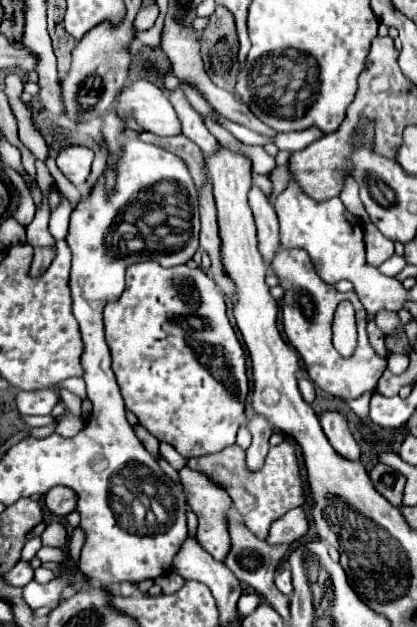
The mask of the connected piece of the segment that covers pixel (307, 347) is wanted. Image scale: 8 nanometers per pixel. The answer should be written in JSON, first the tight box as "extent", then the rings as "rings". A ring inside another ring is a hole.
{"extent":[271,248,387,400],"rings":[[[281,248],[281,252],[277,252],[277,258],[273,258],[271,270],[279,278],[279,286],[285,290],[283,304],[281,304],[285,336],[287,336],[289,344],[299,352],[311,382],[317,384],[323,392],[345,398],[345,400],[357,398],[367,390],[375,390],[377,380],[381,378],[381,374],[387,366],[387,360],[377,356],[369,344],[369,338],[365,332],[367,314],[365,314],[365,308],[359,302],[357,294],[355,292],[343,294],[343,292],[337,292],[335,286],[325,284],[317,276],[313,262],[309,260],[309,254],[301,248],[293,248],[293,250]],[[341,300],[349,300],[357,312],[357,348],[355,348],[353,356],[349,356],[349,358],[343,358],[331,344],[331,320],[333,320],[333,312]]]}

